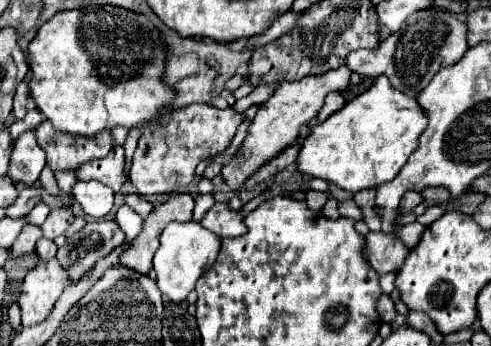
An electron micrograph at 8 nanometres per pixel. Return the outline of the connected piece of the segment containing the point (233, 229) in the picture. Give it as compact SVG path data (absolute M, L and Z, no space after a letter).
M214 203L214 207L204 215L200 223L222 239L238 237L248 231L248 227L244 227L244 217L238 211L232 211L228 203Z

